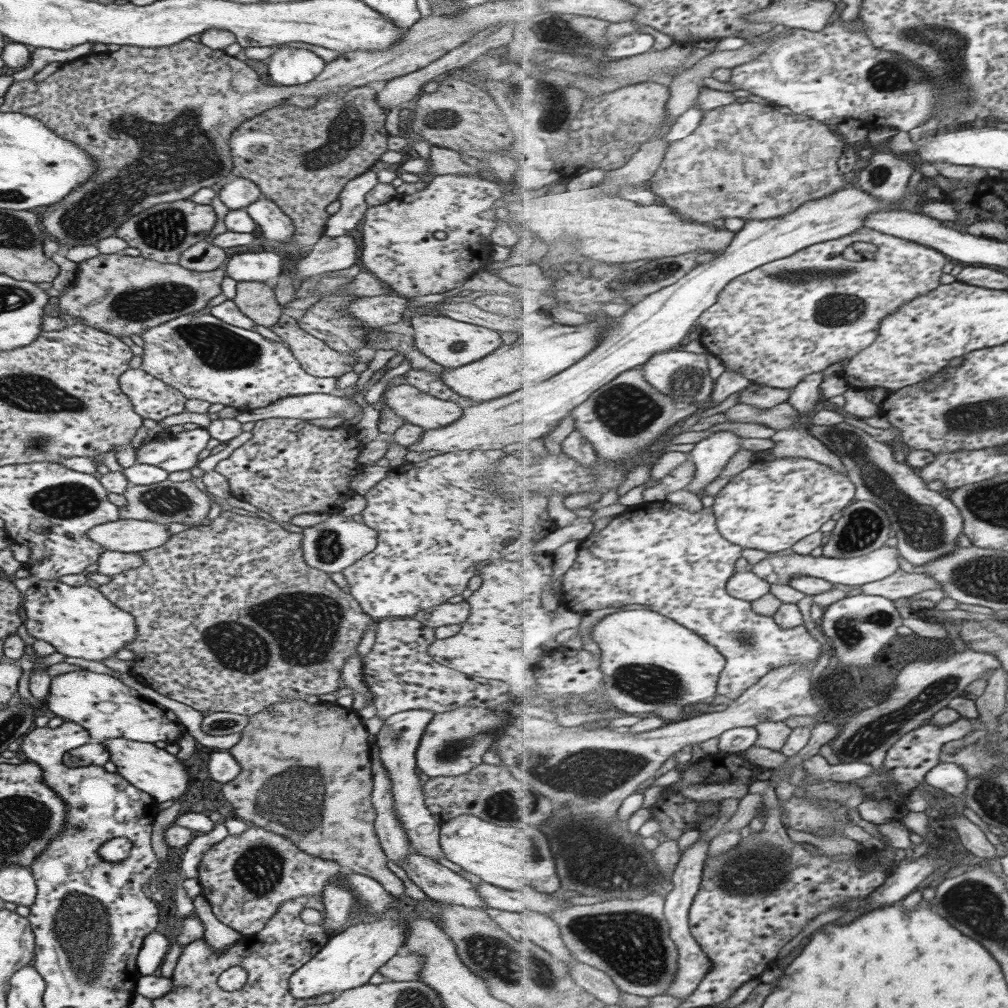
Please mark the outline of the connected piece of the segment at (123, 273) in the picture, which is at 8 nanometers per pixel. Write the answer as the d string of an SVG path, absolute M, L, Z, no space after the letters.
M120 252L99 253L93 258L76 263L74 276L66 292L59 293L59 298L53 303L55 313L67 319L83 319L83 325L119 338L120 336L131 336L131 334L140 335L143 331L169 320L201 312L211 302L211 299L221 294L220 285L225 272L221 269L197 272L183 268L178 263L160 263L143 258L141 255L133 257Z

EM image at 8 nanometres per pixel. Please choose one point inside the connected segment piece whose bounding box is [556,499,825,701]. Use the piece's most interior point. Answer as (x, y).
(676, 562)

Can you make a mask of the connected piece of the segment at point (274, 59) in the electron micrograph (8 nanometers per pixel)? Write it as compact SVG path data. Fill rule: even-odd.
M283 48L275 51L266 61L269 77L275 85L306 84L316 78L325 62L306 49Z

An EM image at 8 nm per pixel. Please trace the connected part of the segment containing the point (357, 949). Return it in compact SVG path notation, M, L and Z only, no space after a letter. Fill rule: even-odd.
M384 918L374 922L347 927L332 936L311 960L303 963L288 978L288 990L293 998L313 998L324 992L339 994L345 990L367 984L369 977L393 955L402 952L408 926L398 918Z

